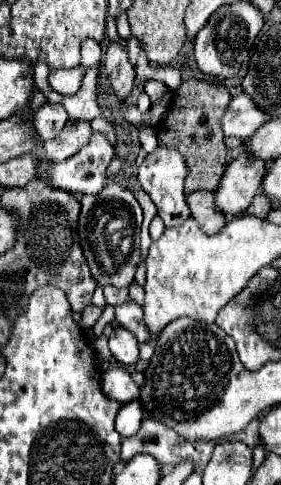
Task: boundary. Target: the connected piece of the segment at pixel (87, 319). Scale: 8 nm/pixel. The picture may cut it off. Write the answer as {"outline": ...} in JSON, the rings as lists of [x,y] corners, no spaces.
{"outline":[[[87,306],[83,312],[81,312],[81,330],[85,330],[85,328],[91,328],[97,320],[99,320],[99,316],[103,314],[103,308],[99,308],[99,306]]]}

